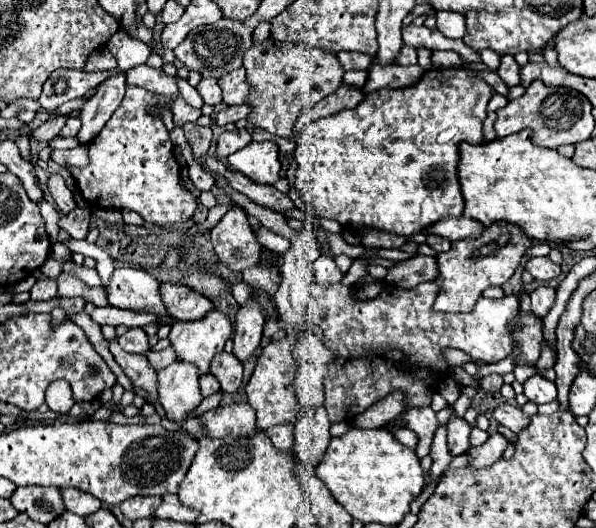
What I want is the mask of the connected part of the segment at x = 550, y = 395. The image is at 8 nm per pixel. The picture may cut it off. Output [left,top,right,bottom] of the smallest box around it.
[525,375,557,405]

